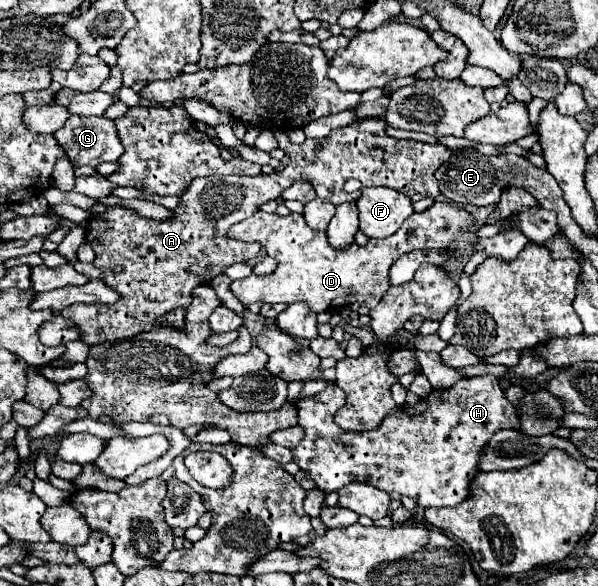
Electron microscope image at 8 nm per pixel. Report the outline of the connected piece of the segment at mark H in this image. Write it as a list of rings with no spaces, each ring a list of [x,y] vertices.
[[[494,375],[468,377],[460,379],[448,389],[432,391],[424,399],[414,405],[400,405],[392,409],[392,419],[384,419],[376,429],[364,431],[360,435],[352,435],[350,431],[342,431],[332,421],[334,413],[344,405],[344,391],[334,385],[328,387],[314,397],[308,397],[298,403],[298,425],[304,429],[304,439],[298,447],[292,449],[292,461],[306,471],[318,489],[324,493],[342,489],[344,485],[358,481],[370,483],[386,493],[400,493],[412,497],[420,507],[454,507],[468,499],[470,483],[476,477],[478,459],[492,439],[492,433],[500,429],[518,429],[520,421],[516,421],[516,409],[506,399],[500,379]]]

